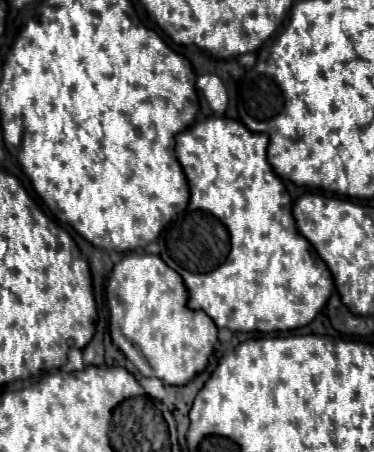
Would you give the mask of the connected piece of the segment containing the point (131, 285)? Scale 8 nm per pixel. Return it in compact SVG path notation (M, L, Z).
M126 253L112 269L108 279L108 299L110 299L110 335L114 345L136 365L144 377L158 377L168 385L186 385L194 375L198 375L208 357L218 343L218 327L204 313L188 309L188 289L182 277L170 269L158 255L150 253Z

